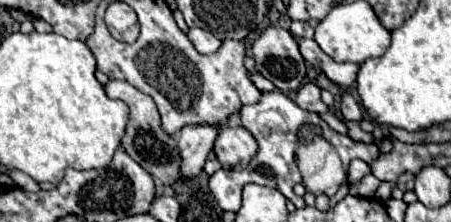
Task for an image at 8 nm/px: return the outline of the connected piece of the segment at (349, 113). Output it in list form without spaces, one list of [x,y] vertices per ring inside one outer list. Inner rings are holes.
[[[344,92],[340,96],[340,104],[342,104],[340,112],[344,114],[344,118],[348,118],[348,120],[362,120],[362,108],[360,108],[360,104],[356,102],[356,98],[352,94]]]

